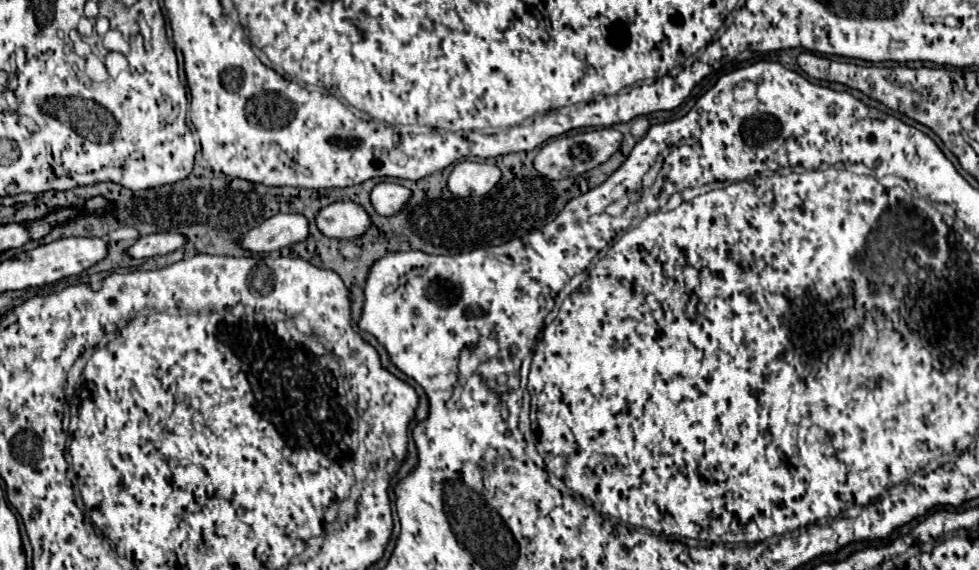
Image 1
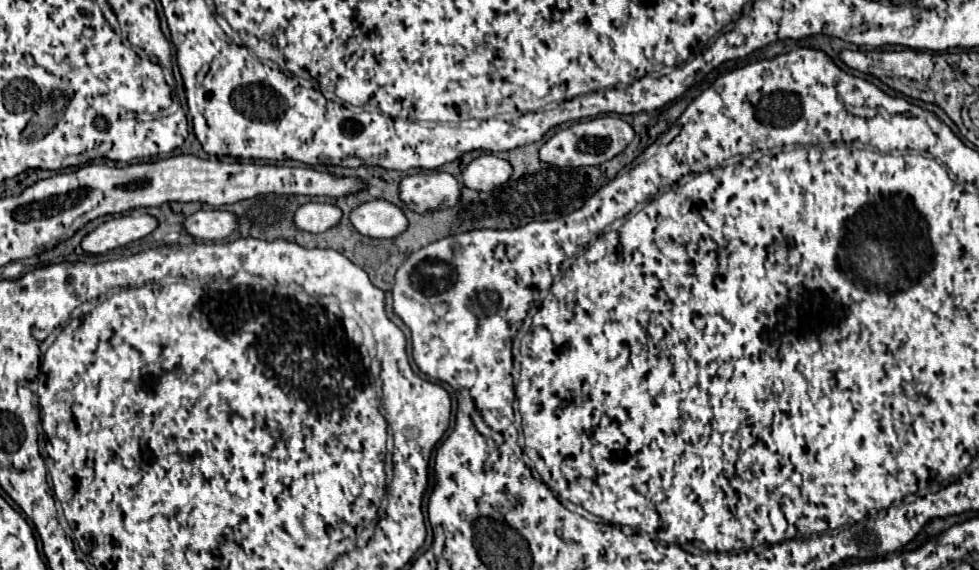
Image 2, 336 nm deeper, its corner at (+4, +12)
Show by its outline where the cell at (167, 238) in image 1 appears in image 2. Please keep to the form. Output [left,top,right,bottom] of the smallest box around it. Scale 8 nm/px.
[184,209,238,241]

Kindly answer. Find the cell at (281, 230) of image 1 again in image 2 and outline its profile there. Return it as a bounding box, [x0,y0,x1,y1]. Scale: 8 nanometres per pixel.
[294,203,342,233]

